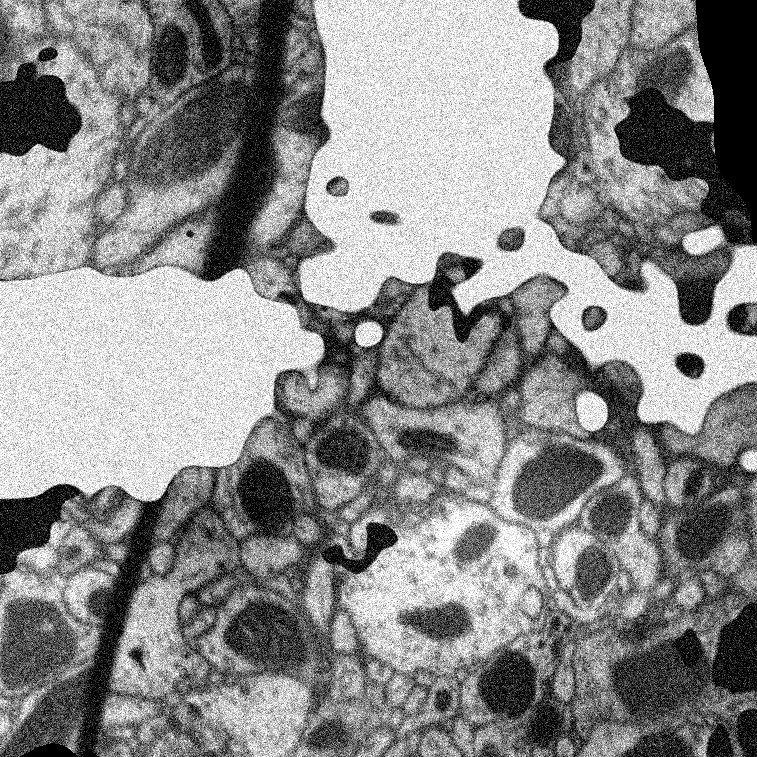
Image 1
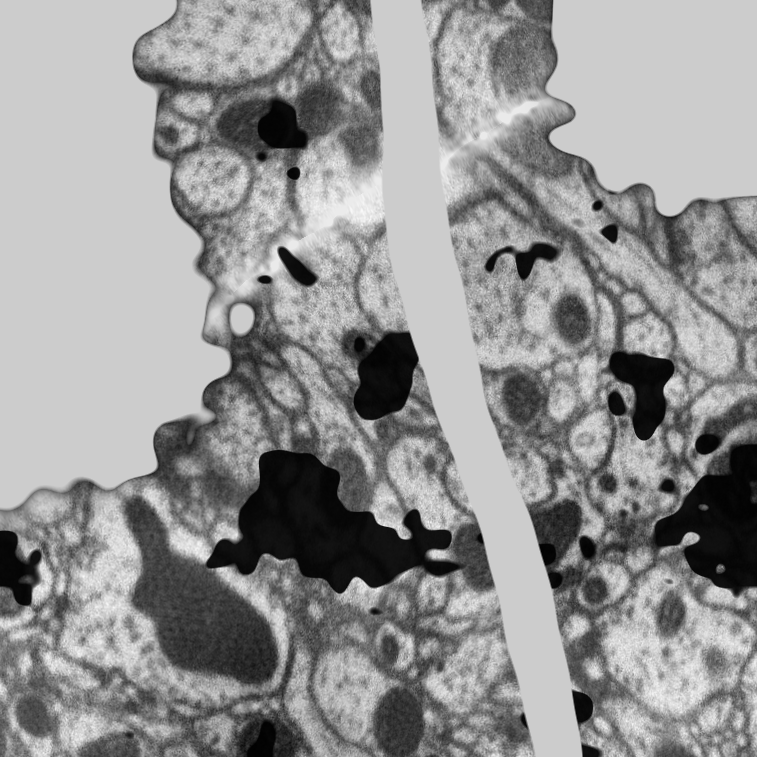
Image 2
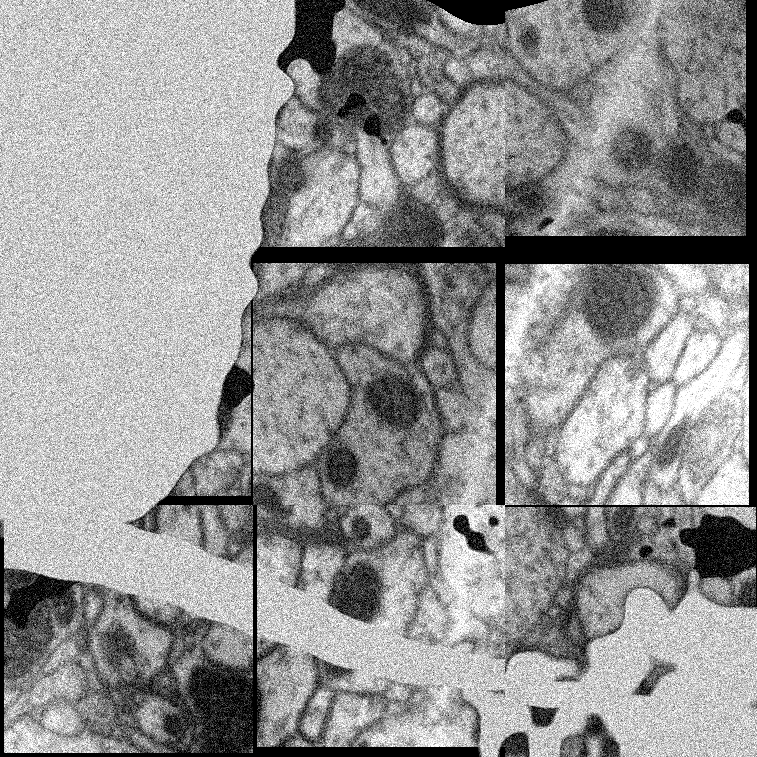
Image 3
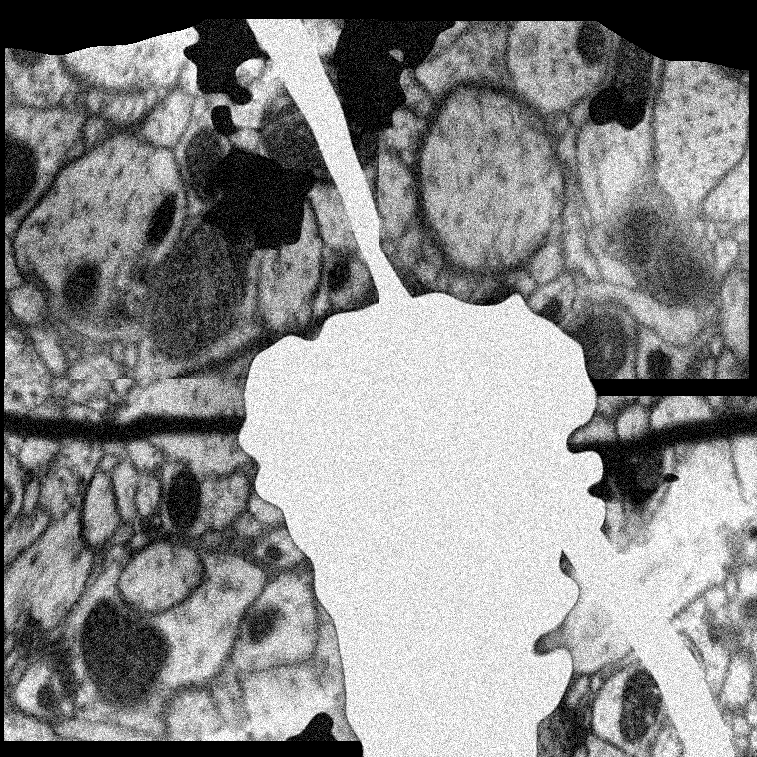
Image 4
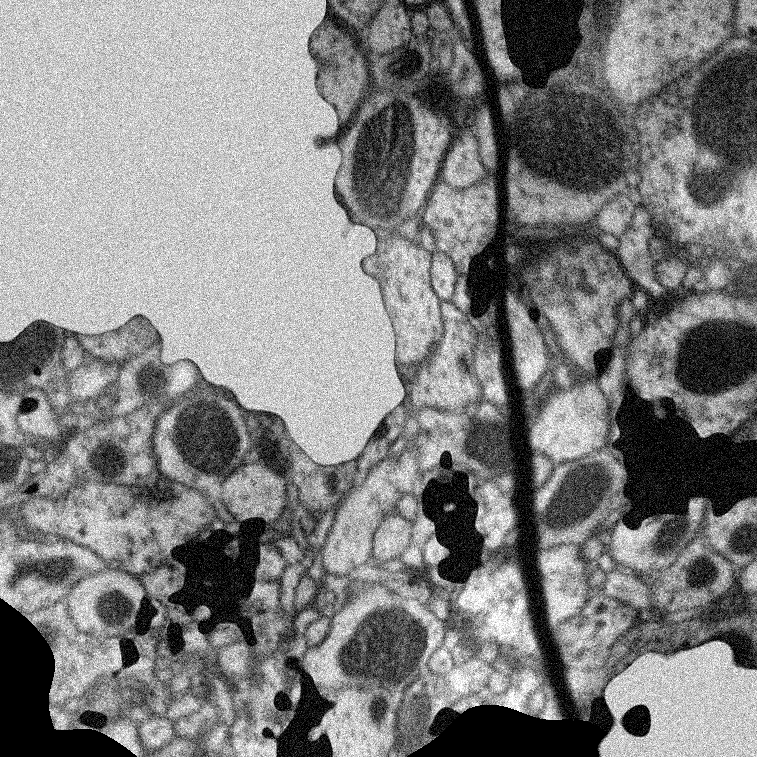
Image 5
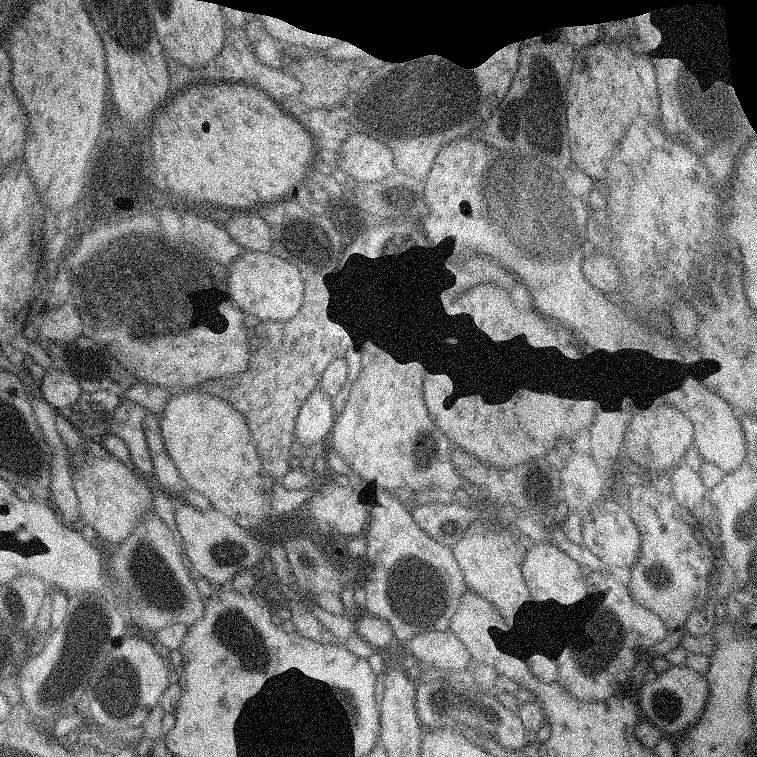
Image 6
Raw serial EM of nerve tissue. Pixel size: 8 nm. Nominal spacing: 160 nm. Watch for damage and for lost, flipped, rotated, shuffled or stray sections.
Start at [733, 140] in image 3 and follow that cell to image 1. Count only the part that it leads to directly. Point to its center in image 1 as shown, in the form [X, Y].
[666, 3]

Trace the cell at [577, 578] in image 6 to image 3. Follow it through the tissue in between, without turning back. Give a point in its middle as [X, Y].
[242, 638]

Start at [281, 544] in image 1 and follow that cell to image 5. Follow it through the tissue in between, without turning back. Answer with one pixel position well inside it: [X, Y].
[393, 537]

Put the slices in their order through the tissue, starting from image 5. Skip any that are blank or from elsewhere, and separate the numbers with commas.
5, 1, 6, 2, 4, 3

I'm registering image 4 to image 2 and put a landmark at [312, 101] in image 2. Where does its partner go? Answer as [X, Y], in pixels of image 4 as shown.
[425, 286]

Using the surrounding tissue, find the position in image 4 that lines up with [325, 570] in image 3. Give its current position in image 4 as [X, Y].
[232, 597]

